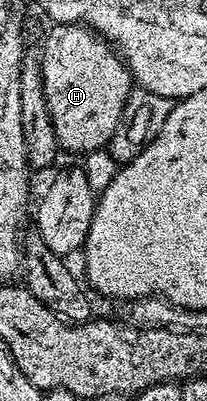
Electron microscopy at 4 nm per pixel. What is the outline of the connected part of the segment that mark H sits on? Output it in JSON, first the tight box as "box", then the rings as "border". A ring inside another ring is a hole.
{"box":[37,23,133,152],"border":[[[56,23],[48,28],[37,66],[59,146],[64,152],[102,151],[113,137],[113,129],[117,129],[117,121],[133,89],[131,74],[111,44],[90,27]]]}

